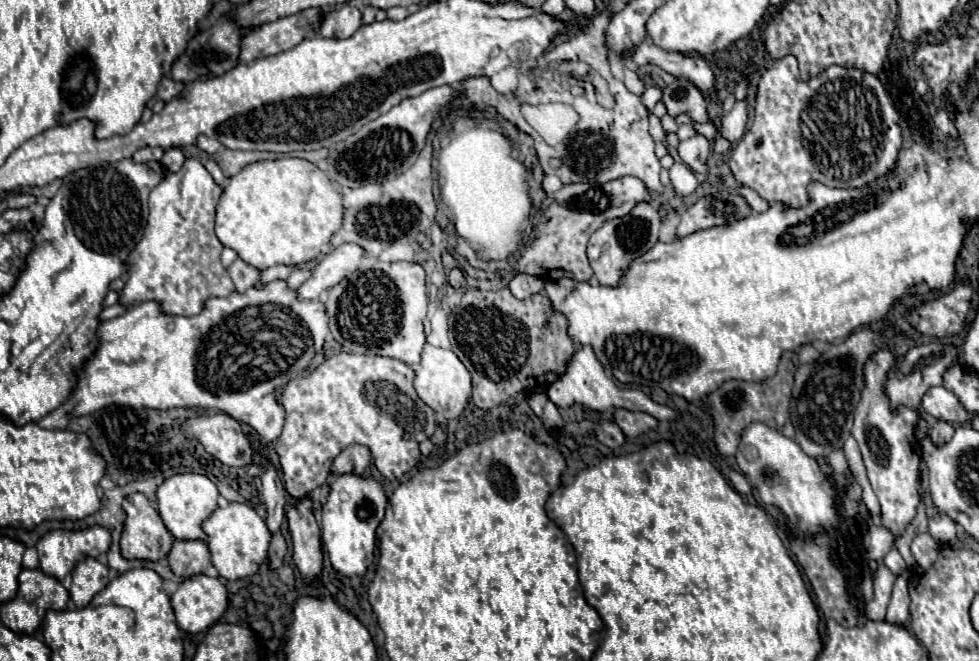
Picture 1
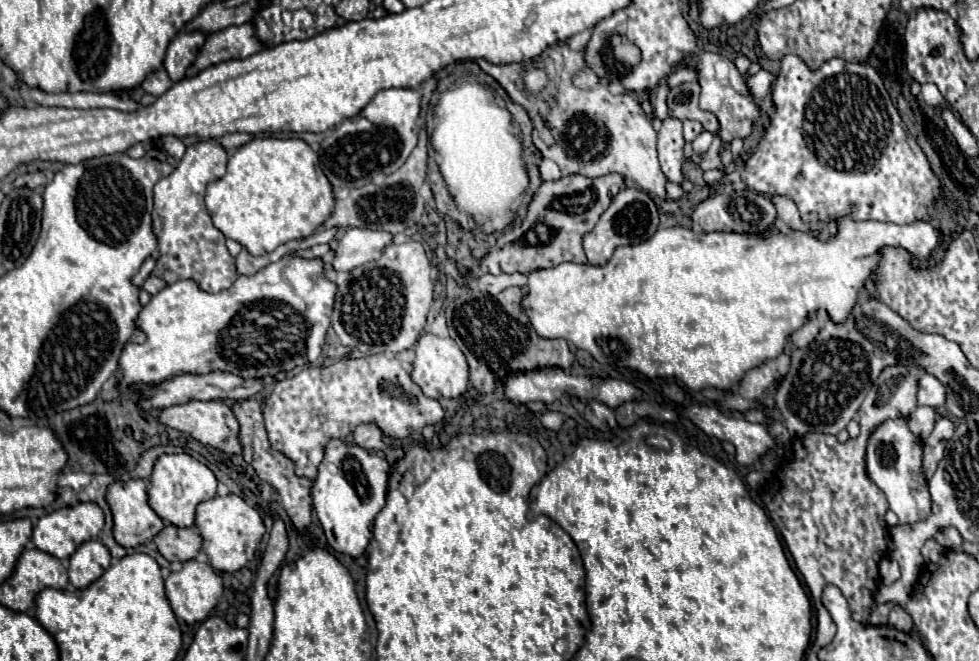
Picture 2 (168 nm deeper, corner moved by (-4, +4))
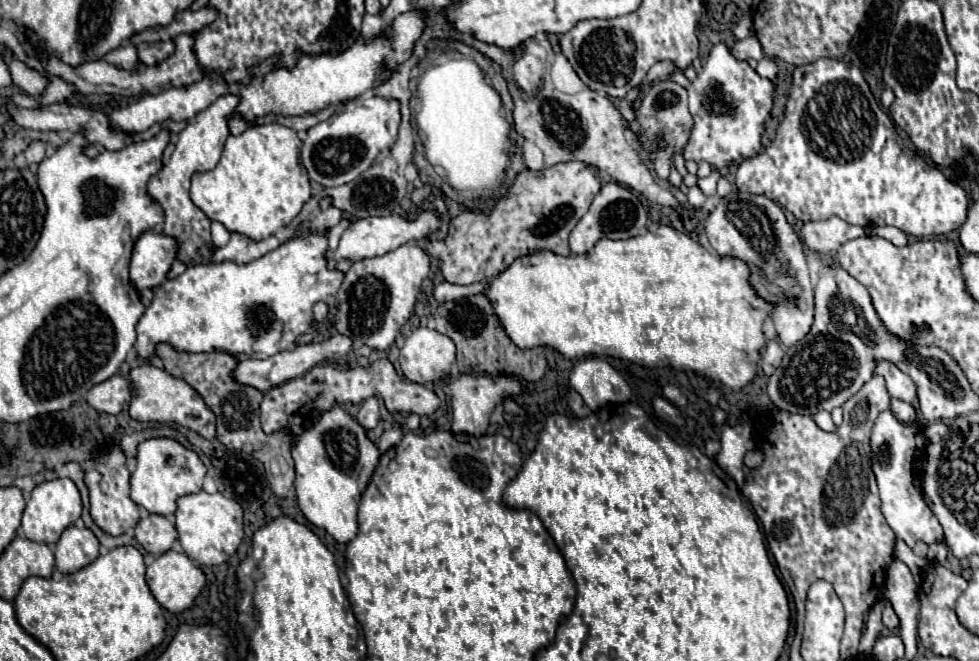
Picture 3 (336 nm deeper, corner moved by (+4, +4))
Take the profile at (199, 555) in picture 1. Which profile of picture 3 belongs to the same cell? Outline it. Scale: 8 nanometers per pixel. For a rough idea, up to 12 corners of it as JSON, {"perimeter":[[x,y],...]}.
{"perimeter":[[143,514],[135,540],[161,554],[177,540],[171,518]]}

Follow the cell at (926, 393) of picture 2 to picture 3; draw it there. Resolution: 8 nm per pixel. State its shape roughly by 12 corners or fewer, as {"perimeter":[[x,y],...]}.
{"perimeter":[[879,360],[875,374],[885,380],[889,396],[905,402],[917,388],[893,362]]}

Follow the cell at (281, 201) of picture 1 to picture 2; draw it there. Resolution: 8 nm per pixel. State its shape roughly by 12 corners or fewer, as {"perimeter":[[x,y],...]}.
{"perimeter":[[255,138],[209,184],[215,228],[261,256],[335,196],[303,140]]}

